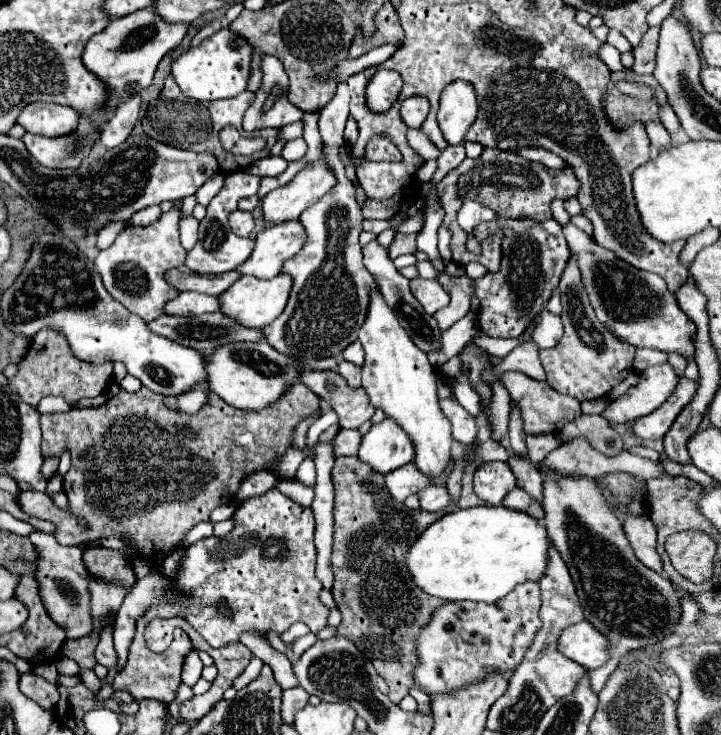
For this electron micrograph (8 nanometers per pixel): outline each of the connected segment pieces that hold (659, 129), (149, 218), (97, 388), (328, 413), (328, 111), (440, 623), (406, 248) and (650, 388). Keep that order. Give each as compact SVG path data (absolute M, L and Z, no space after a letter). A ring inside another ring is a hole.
M647 123L645 129L651 139L651 145L659 147L659 151L665 151L671 145L671 135L667 133L667 129L661 123Z
M151 205L151 207L145 207L145 209L137 211L137 213L131 217L131 223L133 223L133 225L151 225L151 223L155 223L159 217L161 217L159 205Z
M43 329L33 339L27 355L19 363L17 375L13 379L9 379L9 385L29 405L37 405L39 399L43 399L47 395L55 395L55 397L63 397L71 407L75 407L75 403L79 399L97 397L97 395L105 393L109 387L109 381L111 381L111 371L113 371L113 363L93 365L93 363L75 359L67 347L67 341L61 335L57 335L51 329Z
M332 409L324 411L321 417L308 429L306 445L312 449L318 442L319 434L334 424L338 424L337 414Z
M339 83L337 95L321 109L321 117L319 117L319 131L321 131L321 137L325 143L323 163L335 173L337 183L313 207L309 207L301 213L299 223L303 225L303 229L307 233L307 241L295 257L287 259L283 263L283 269L281 269L281 273L291 275L291 279L293 279L287 307L285 307L283 315L279 315L271 325L261 329L265 341L271 343L271 347L275 347L275 351L279 351L287 357L295 357L295 359L323 359L323 357L341 355L343 349L357 339L357 329L363 325L363 321L367 317L367 303L369 303L371 291L373 289L377 291L375 279L371 277L371 273L367 273L367 269L363 265L363 255L361 255L361 245L359 245L359 233L361 233L361 221L363 221L361 207L357 205L355 187L347 179L345 165L339 155L339 147L345 141L343 129L345 129L347 117L349 117L349 89L347 89L347 83Z
M537 581L517 585L507 597L495 603L443 603L415 637L415 655L419 661L413 669L413 681L425 695L433 697L483 681L487 669L511 675L539 631L539 605L541 593Z
M397 233L397 235L393 237L393 243L389 245L389 257L395 259L395 257L399 257L399 255L403 255L403 253L415 253L415 251L417 251L415 237L417 237L415 233L411 233L411 235Z
M669 363L649 367L641 373L641 381L625 395L611 401L601 413L609 423L631 423L653 413L675 391L679 377Z

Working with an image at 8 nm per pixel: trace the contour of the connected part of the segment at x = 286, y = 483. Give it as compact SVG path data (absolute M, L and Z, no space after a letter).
M279 477L279 479L277 479L277 489L279 489L283 495L291 497L291 499L293 499L295 503L299 503L299 505L311 505L311 501L313 501L313 497L315 497L313 487L301 483L301 481L295 479L295 477Z

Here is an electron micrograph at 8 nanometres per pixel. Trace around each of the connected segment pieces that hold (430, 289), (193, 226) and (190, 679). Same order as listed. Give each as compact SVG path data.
M421 277L413 279L411 293L423 305L423 309L431 315L435 315L439 309L447 307L447 303L449 303L449 295L437 279L421 279Z
M193 215L179 219L181 245L183 245L187 251L189 251L191 245L195 245L195 241L197 241L197 225L199 225L199 221L197 221Z
M192 650L191 653L185 658L182 668L182 682L192 687L196 684L202 674L203 663L199 659L197 650Z

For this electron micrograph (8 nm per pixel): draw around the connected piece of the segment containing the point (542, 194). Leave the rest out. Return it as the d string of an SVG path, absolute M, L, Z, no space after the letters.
M483 149L481 157L465 159L459 167L449 171L441 179L441 183L437 185L437 197L439 197L439 203L445 211L443 225L451 231L451 245L449 247L451 247L451 253L453 253L453 261L457 261L459 265L465 265L469 261L477 261L477 263L485 265L487 271L497 271L499 259L501 259L499 227L495 227L493 223L479 225L473 231L473 235L481 239L481 247L483 247L481 255L471 255L469 251L465 251L465 231L457 223L457 211L461 209L463 201L469 201L469 199L479 201L481 205L489 205L491 209L495 209L499 215L513 217L513 219L531 217L535 221L545 221L545 219L551 217L549 203L555 197L571 199L571 197L577 195L577 189L579 189L579 181L575 179L571 167L567 167L563 171L543 169L543 165L527 161L513 151Z

